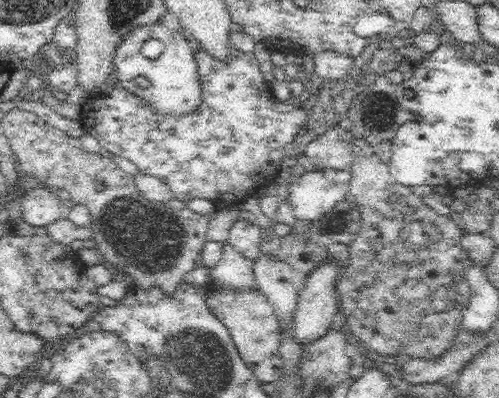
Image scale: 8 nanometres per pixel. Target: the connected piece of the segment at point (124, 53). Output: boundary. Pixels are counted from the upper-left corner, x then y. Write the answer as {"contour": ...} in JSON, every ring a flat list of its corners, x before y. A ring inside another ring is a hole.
{"contour":[[157,23,145,27,139,27,131,31,126,39,123,39,121,47,115,53,114,76,118,77,129,91,135,91,135,95,147,95,151,103,159,110,185,111,196,106,200,85,196,78,195,62,192,61,191,50,185,36,179,31,173,31,164,25],[157,39,164,45,161,55,157,59,149,59,141,54,141,47,145,41],[139,79,147,79,147,85,141,87]]}

